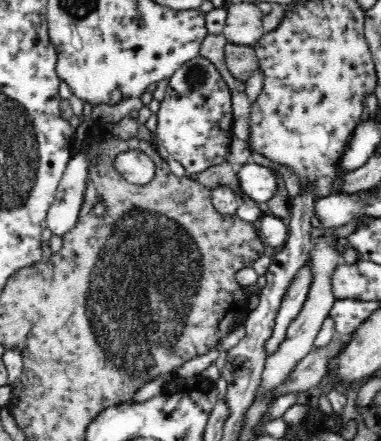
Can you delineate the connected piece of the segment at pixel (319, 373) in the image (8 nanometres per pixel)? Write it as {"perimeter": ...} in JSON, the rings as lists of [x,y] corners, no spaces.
{"perimeter":[[[354,334],[348,336],[349,340],[336,337],[327,346],[314,349],[310,354],[307,354],[296,364],[289,379],[286,379],[279,388],[277,396],[286,395],[288,392],[302,392],[316,387],[326,376],[329,361],[336,360],[344,352],[344,348],[352,342]]]}

